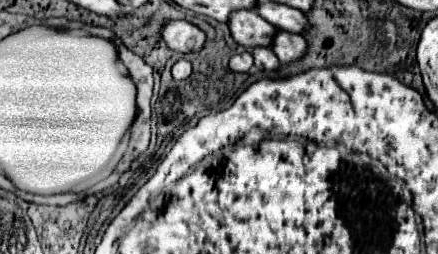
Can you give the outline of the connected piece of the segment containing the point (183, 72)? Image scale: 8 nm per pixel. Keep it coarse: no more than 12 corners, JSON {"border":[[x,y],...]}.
{"border":[[175,62],[173,78],[185,80],[191,76],[191,62]]}

